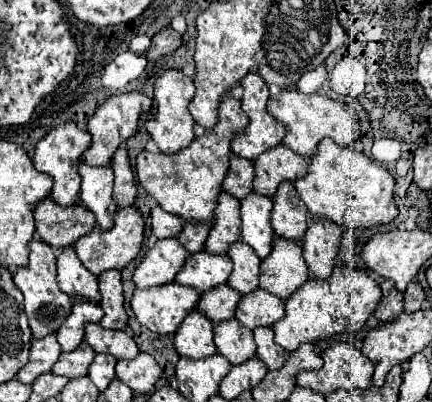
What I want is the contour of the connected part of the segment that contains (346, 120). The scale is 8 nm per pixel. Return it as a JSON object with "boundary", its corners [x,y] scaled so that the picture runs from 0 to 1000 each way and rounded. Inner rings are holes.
{"boundary":[[[655,219],[637,244],[623,244],[618,274],[641,303],[660,313],[660,343],[655,358],[674,373],[692,378],[706,393],[720,393],[734,373],[734,358],[743,343],[762,338],[789,363],[817,363],[831,343],[831,299],[826,289],[785,249],[738,239],[738,234],[701,234],[688,219]]]}

